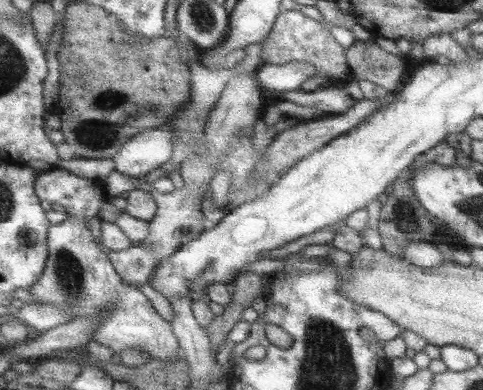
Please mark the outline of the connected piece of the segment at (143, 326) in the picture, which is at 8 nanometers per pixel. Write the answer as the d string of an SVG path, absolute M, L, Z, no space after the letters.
M51 167L48 170L40 171L39 178L36 181L36 193L41 200L47 200L50 203L58 203L63 206L68 216L65 221L52 224L52 227L49 228L48 246L50 247L50 256L48 267L45 268L44 275L40 277L41 280L29 289L34 299L38 303L57 305L59 309L67 309L67 311L69 311L70 304L75 304L73 314L71 314L71 318L67 320L67 323L75 321L75 319L81 319L81 317L91 317L91 315L97 317L103 309L117 309L117 313L103 316L99 328L95 330L94 341L118 353L125 349L137 348L145 353L149 352L153 356L153 360L175 358L182 348L180 338L177 337L176 330L173 329L173 324L161 317L155 305L151 303L151 299L143 291L138 287L129 286L125 282L124 277L117 271L109 254L104 253L103 249L95 243L93 229L89 227L89 220L91 218L100 218L99 211L101 211L103 203L109 201L102 181L98 178L79 177L76 173L71 173L71 171L60 167Z

